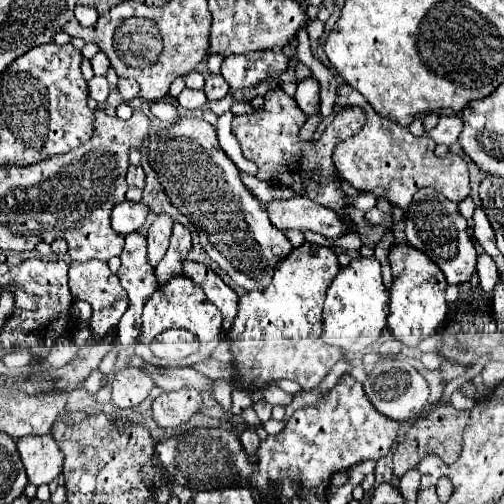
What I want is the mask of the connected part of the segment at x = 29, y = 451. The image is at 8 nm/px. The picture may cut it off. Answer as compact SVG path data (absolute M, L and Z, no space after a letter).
M52 435L44 437L24 437L18 443L22 463L26 467L28 481L32 485L42 485L54 481L62 471L62 451L56 447Z

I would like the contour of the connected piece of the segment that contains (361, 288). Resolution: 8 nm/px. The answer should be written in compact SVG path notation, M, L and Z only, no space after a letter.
M354 257L334 277L324 305L322 337L328 345L336 345L344 351L356 353L376 343L386 327L388 315L388 293L382 285L380 261L374 257Z

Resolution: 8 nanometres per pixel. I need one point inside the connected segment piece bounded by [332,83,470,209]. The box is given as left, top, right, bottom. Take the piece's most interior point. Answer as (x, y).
(384, 159)

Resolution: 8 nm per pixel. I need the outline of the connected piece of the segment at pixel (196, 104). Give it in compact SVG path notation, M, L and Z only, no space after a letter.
M184 89L180 95L178 95L178 103L180 107L184 109L202 109L206 105L206 95L204 91L190 91L190 89Z

